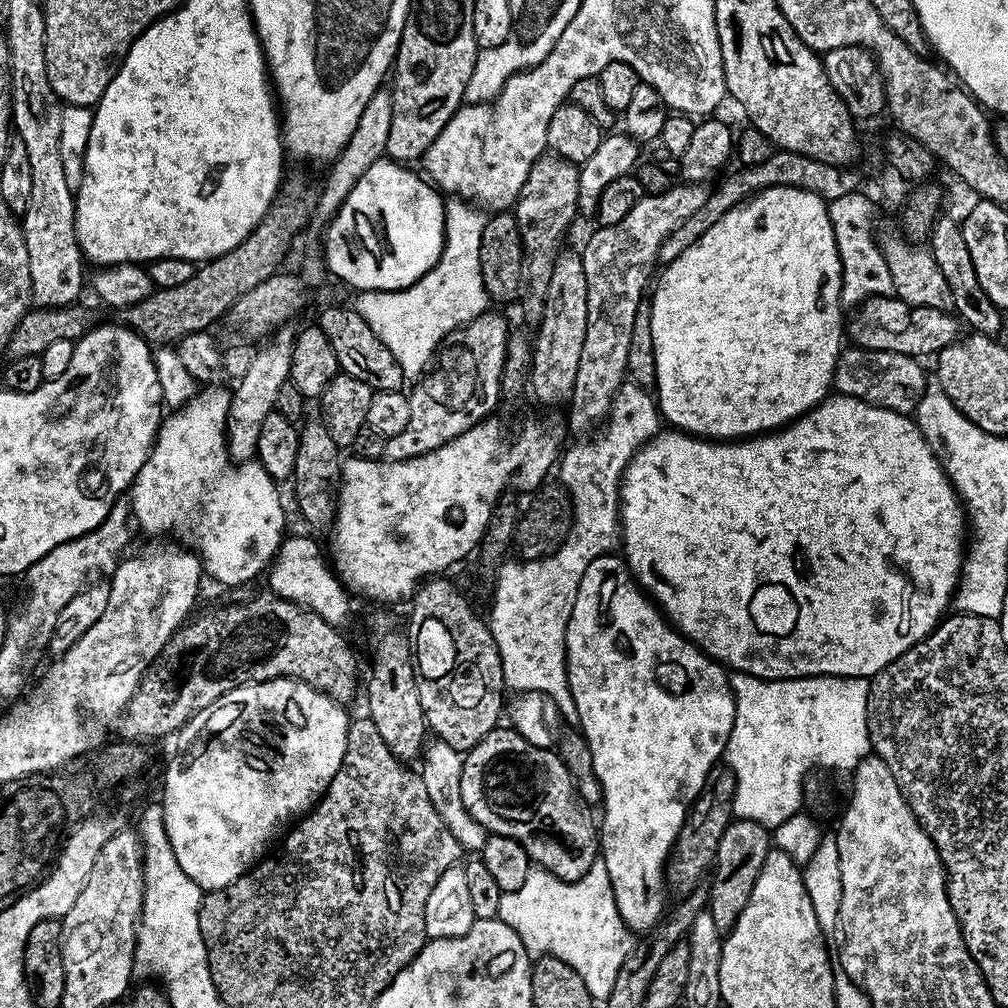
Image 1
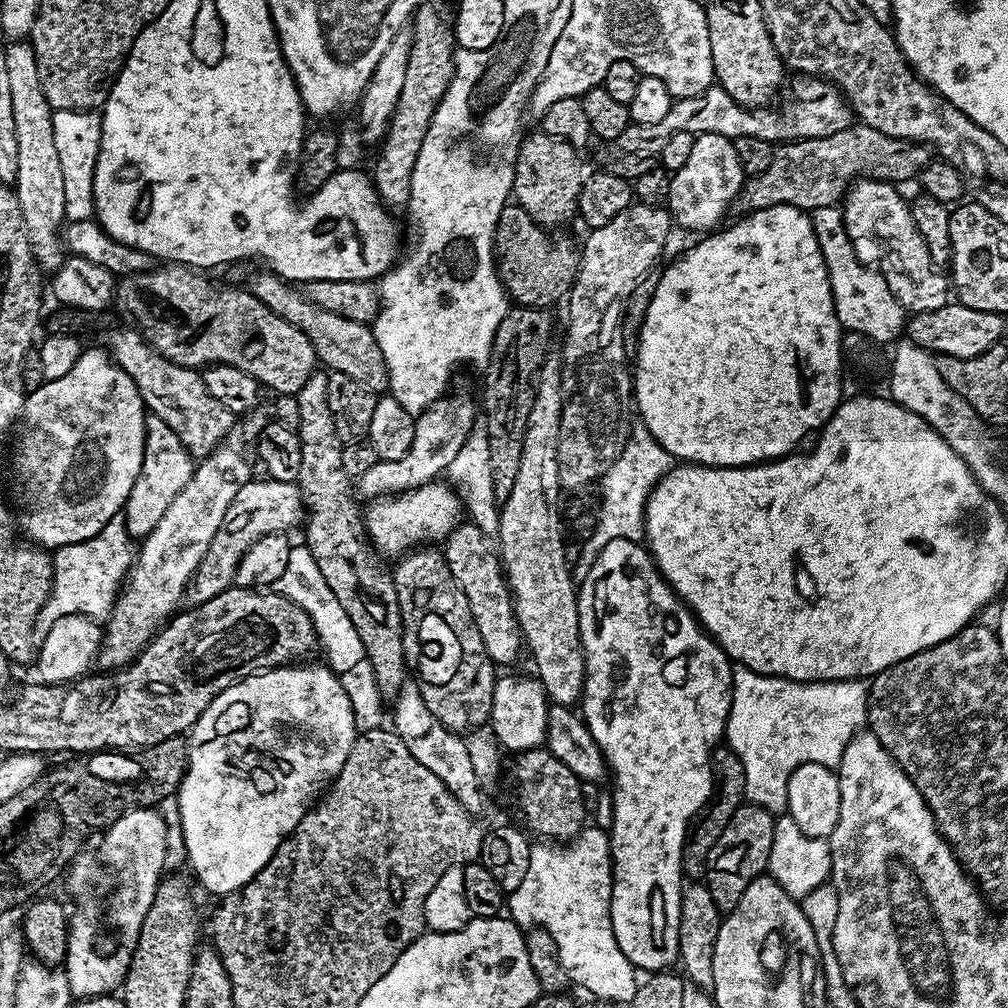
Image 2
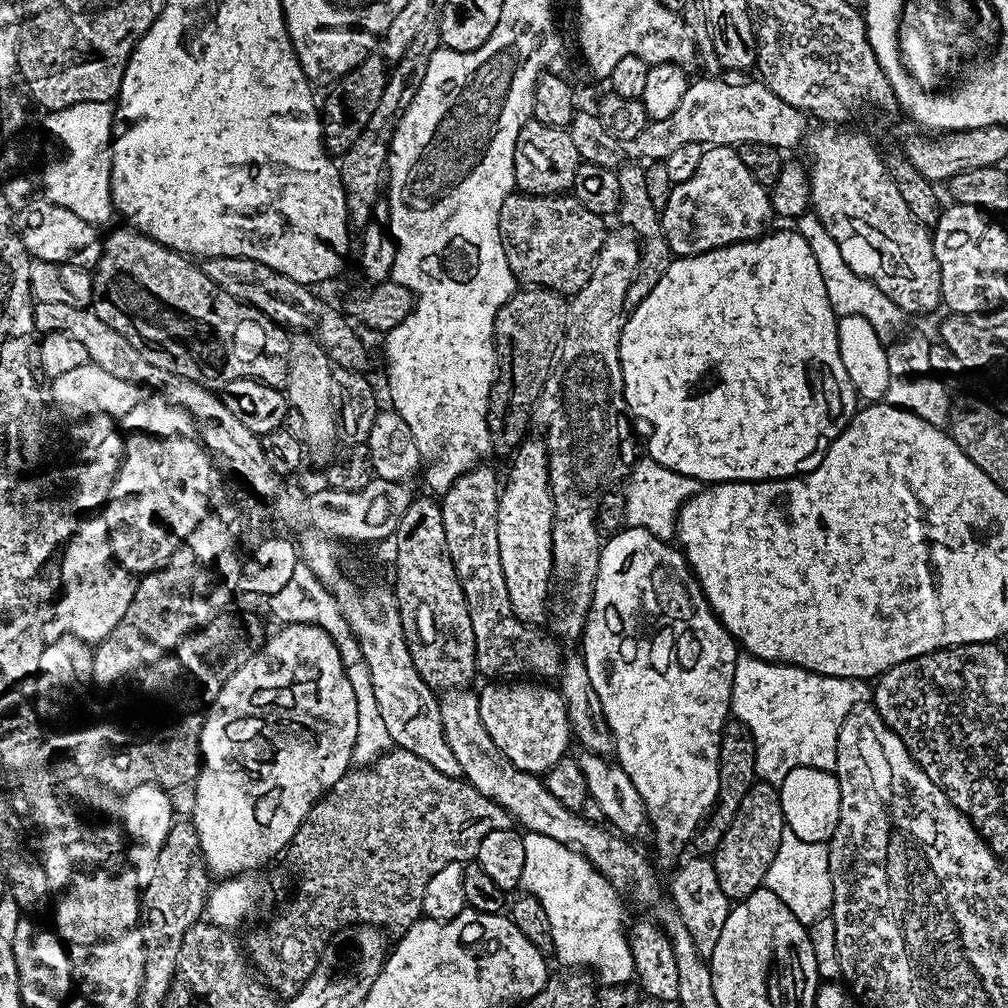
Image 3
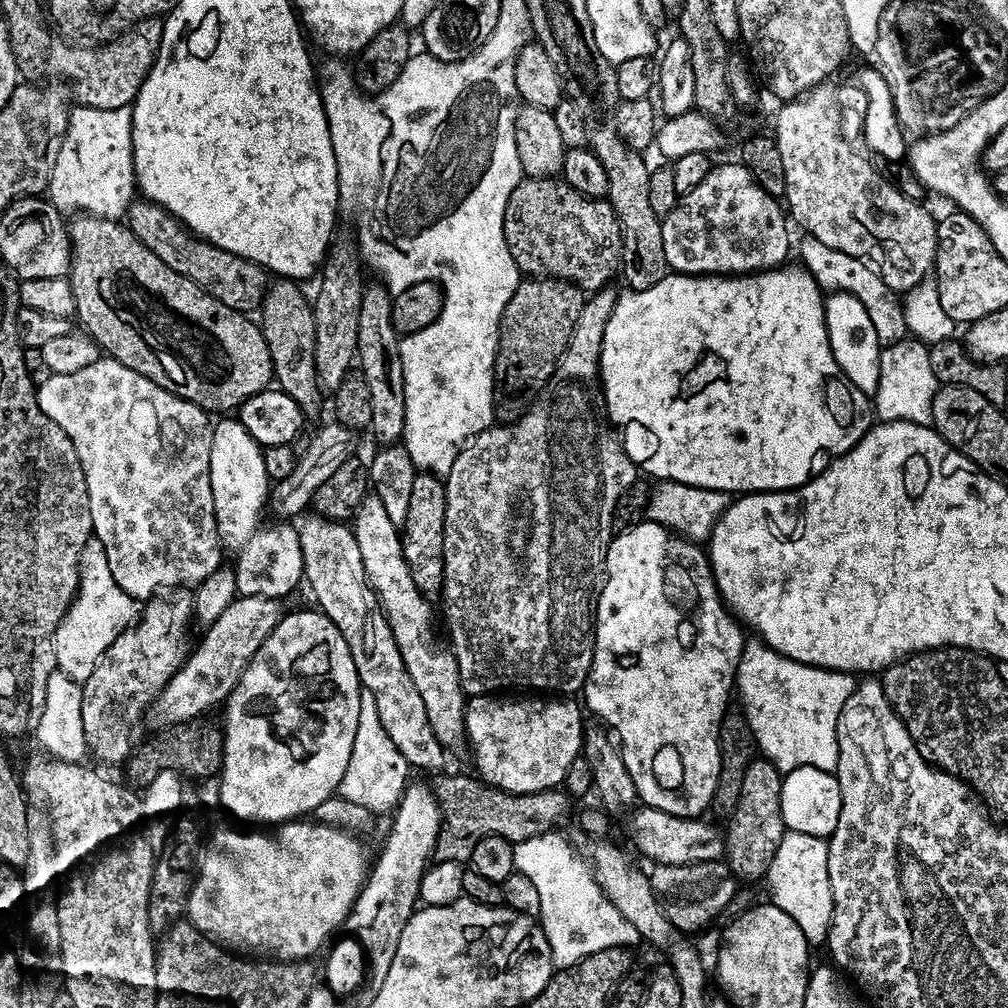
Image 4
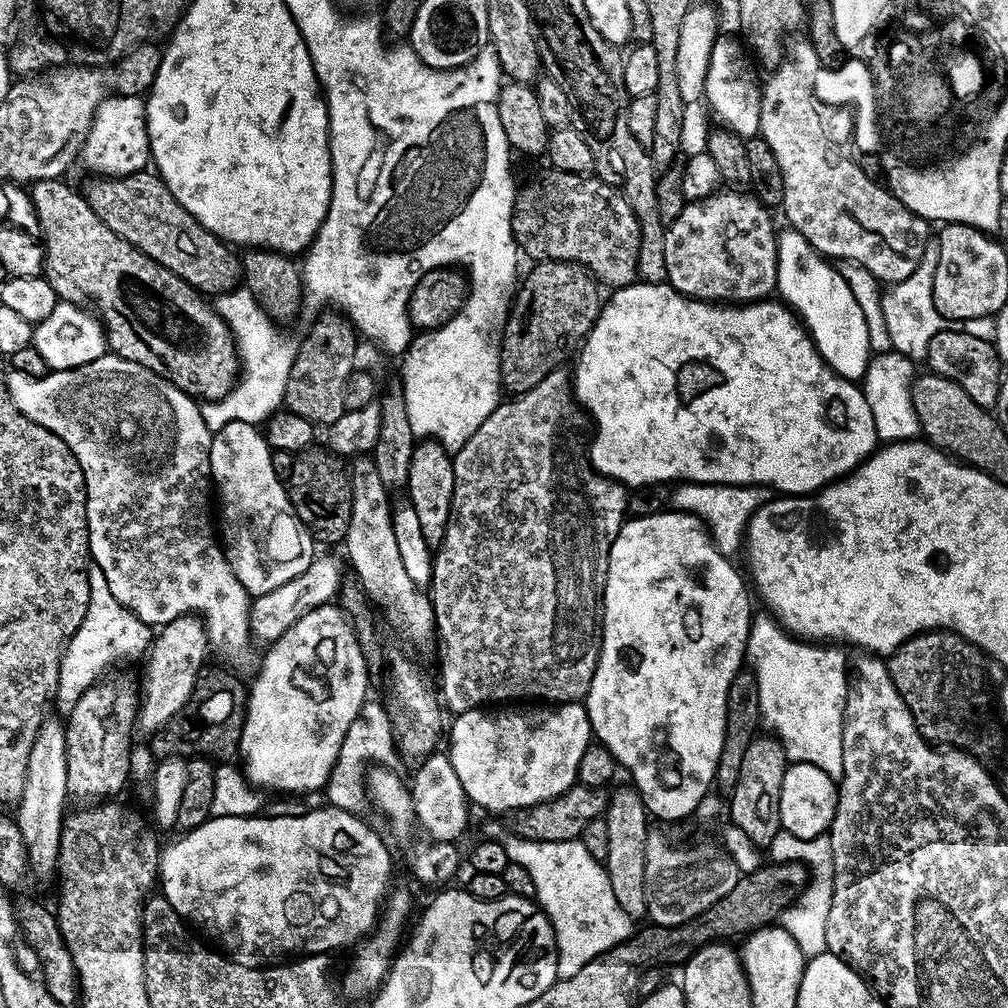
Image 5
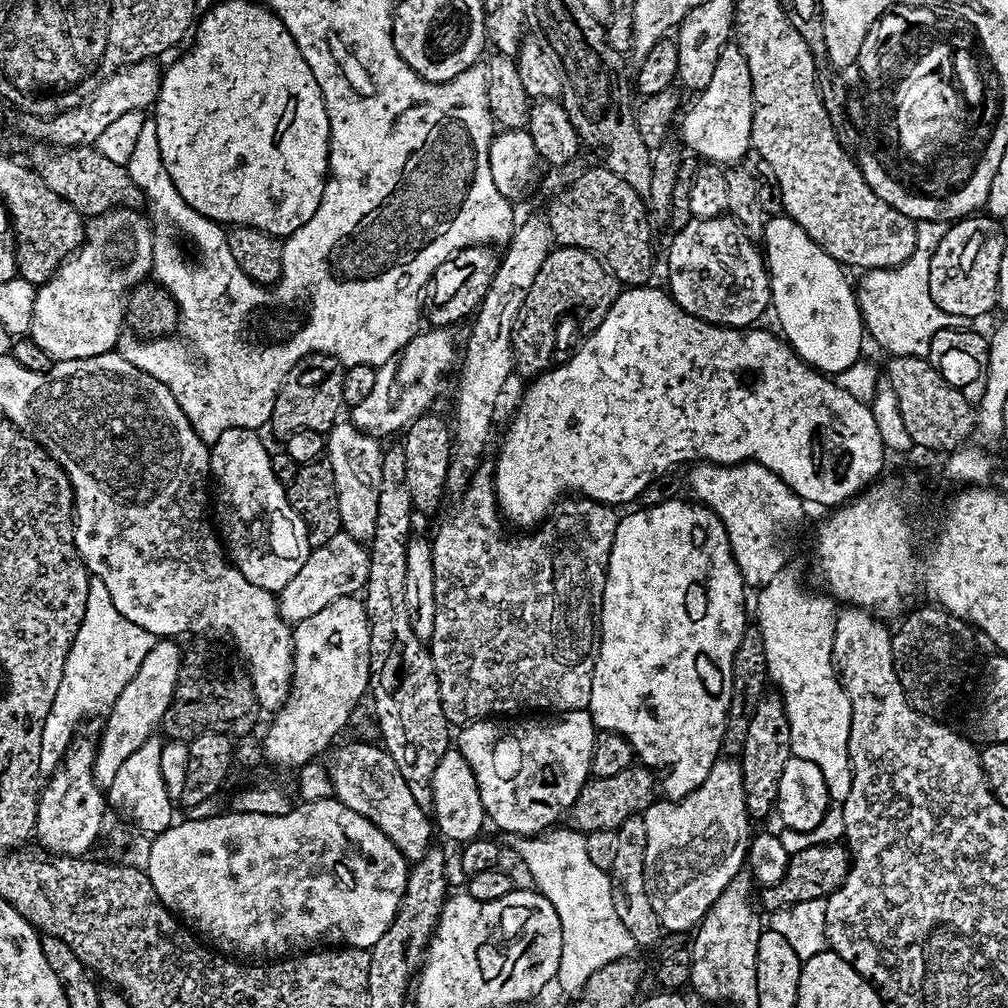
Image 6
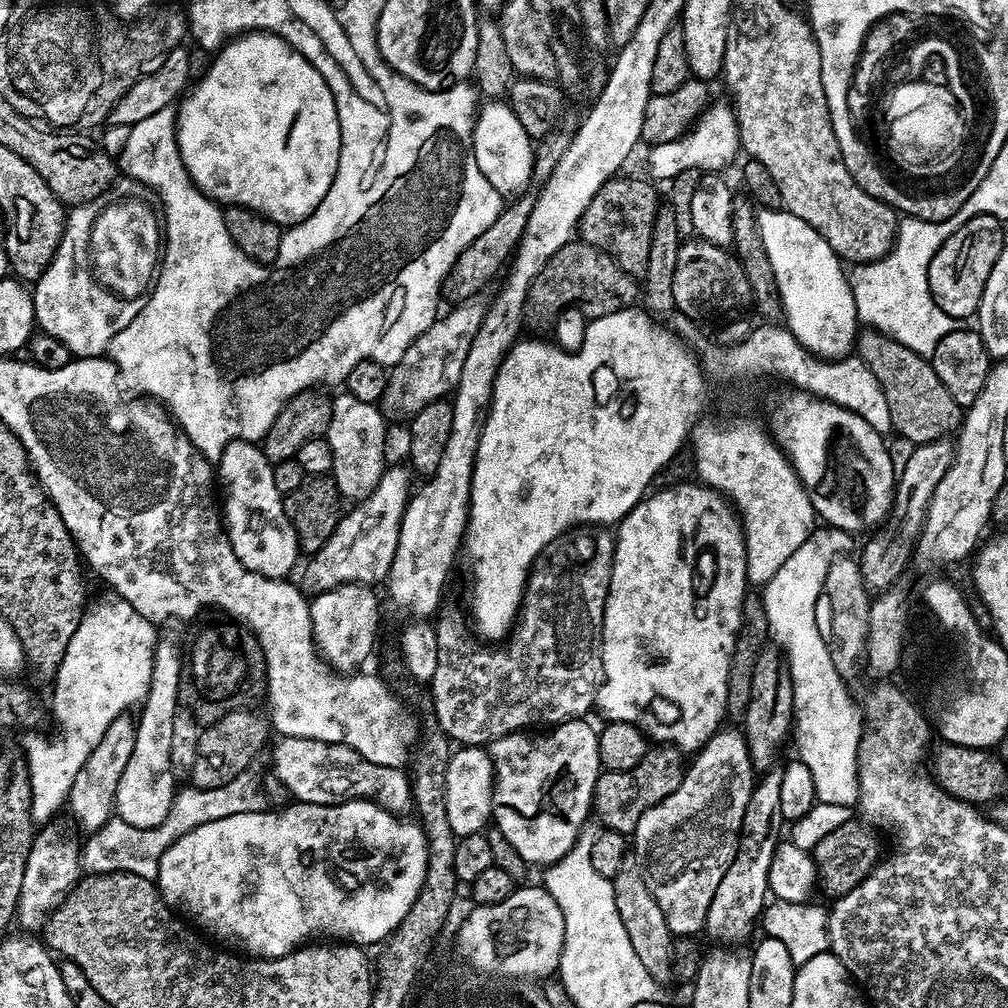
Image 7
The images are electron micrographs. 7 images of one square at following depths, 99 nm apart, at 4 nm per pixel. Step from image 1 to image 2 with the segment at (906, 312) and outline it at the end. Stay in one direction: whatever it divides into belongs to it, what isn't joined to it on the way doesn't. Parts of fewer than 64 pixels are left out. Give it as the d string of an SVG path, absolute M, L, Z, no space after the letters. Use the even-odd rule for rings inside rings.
M949 302L938 310L915 313L907 321L906 336L936 356L974 358L1001 343L1005 317L998 312L983 312L959 302Z

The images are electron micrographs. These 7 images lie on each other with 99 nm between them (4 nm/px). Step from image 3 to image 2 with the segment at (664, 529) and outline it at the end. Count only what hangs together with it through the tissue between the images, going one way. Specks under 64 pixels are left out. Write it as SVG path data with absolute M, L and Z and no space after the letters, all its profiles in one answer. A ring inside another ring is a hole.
M636 426L632 429L632 435L628 437L622 454L606 470L606 474L599 481L598 491L600 498L599 516L597 526L592 534L583 541L584 549L580 557L574 560L574 572L577 577L584 577L590 570L590 566L596 561L596 556L604 547L615 540L645 539L644 534L644 507L648 496L652 493L656 483L666 475L674 466L674 457L658 443L648 429Z

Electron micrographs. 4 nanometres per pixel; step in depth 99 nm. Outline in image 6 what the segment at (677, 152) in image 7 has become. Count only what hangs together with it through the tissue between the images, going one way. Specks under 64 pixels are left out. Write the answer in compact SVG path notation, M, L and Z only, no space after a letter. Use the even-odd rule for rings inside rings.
M735 42L725 44L718 56L709 85L697 95L697 100L680 122L683 145L701 159L730 166L739 163L751 149L753 128L753 78L749 63Z

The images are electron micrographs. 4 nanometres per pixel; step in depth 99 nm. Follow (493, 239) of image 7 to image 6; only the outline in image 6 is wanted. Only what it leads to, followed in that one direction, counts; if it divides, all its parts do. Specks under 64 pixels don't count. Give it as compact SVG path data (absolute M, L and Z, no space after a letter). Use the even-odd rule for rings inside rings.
M475 244L473 248L463 248L458 250L434 274L428 279L428 285L424 287L422 293L422 312L425 321L435 328L450 328L452 324L462 321L466 316L471 317L480 303L486 298L486 290L490 290L490 282L494 282L494 274L497 266L500 265L500 256L497 249L492 246Z

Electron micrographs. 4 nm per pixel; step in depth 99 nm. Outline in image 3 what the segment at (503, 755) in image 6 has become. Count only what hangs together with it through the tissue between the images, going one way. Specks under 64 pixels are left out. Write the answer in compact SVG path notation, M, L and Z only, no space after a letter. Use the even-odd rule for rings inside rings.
M488 682L484 689L479 689L480 713L482 726L486 726L486 734L494 738L494 746L502 750L502 754L518 770L547 774L561 758L569 755L568 740L573 739L572 727L566 714L566 702L562 698L559 687L547 688L544 682Z

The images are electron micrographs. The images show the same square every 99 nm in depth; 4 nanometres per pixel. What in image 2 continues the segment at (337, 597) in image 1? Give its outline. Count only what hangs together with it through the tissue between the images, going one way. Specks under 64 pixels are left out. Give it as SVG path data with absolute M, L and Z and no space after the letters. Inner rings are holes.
M306 544L291 545L288 549L286 570L282 572L280 578L276 579L270 586L271 591L280 596L290 598L300 608L304 608L311 616L315 624L319 643L326 646L326 664L336 675L340 675L354 667L355 663L366 657L365 647L362 646L362 638L358 635L358 630L351 622L343 609L337 595L326 583L326 578L322 575L314 556Z

